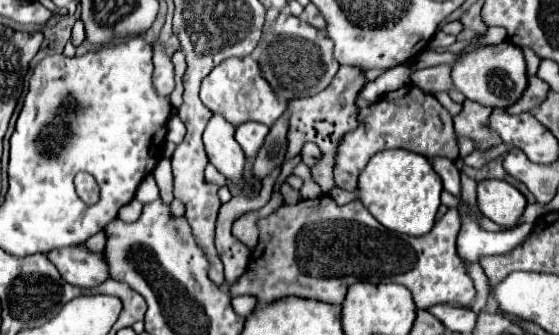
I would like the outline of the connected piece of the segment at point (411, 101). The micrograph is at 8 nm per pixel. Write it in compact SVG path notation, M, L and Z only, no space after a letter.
M414 84L388 92L376 104L360 108L358 128L350 130L338 142L338 154L336 154L336 164L334 164L336 186L340 186L344 190L352 190L354 180L348 176L348 172L360 174L376 152L388 150L388 148L412 150L426 158L444 156L444 158L456 160L458 146L456 146L456 132L452 126L450 112L432 94L426 94L422 88L418 88Z

